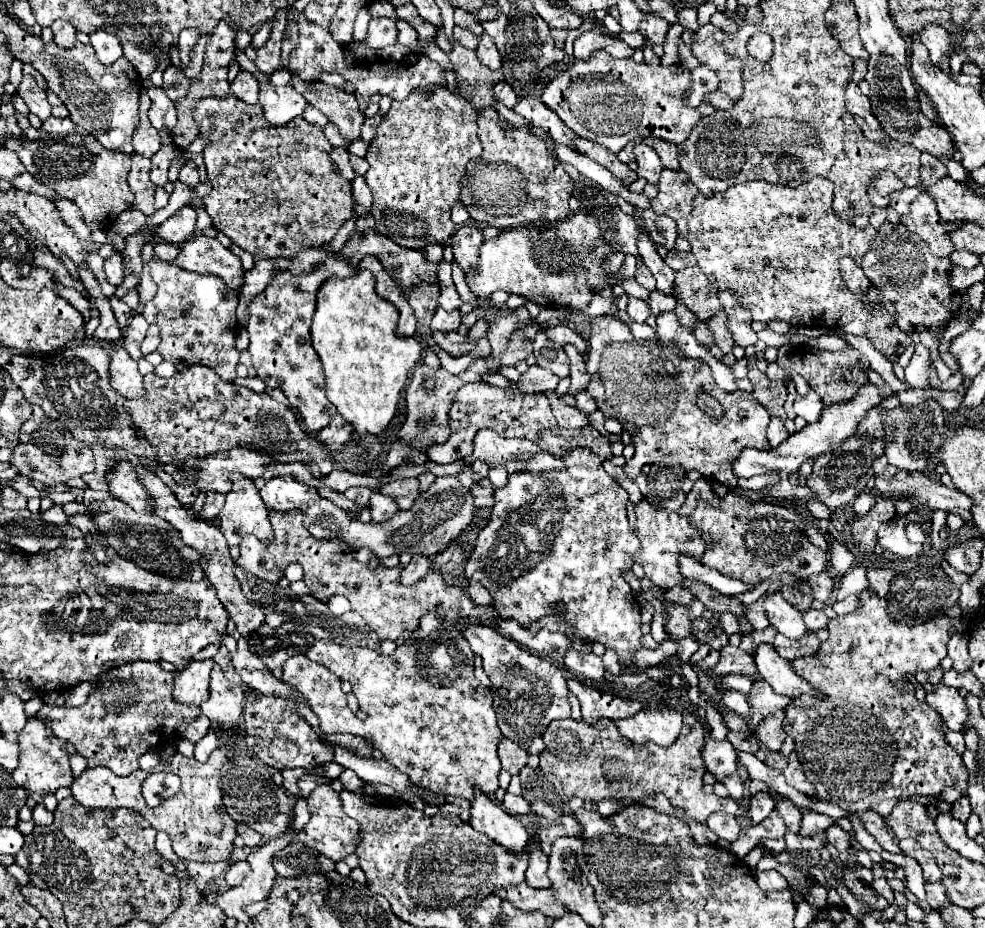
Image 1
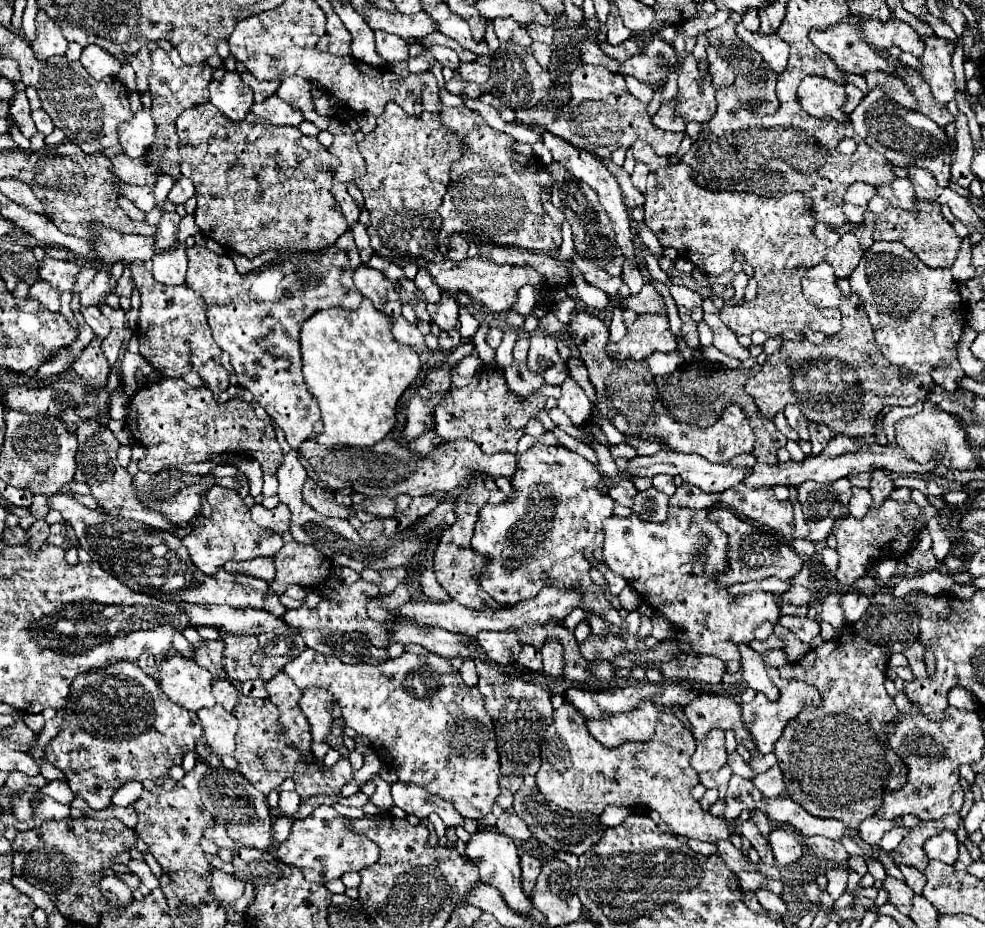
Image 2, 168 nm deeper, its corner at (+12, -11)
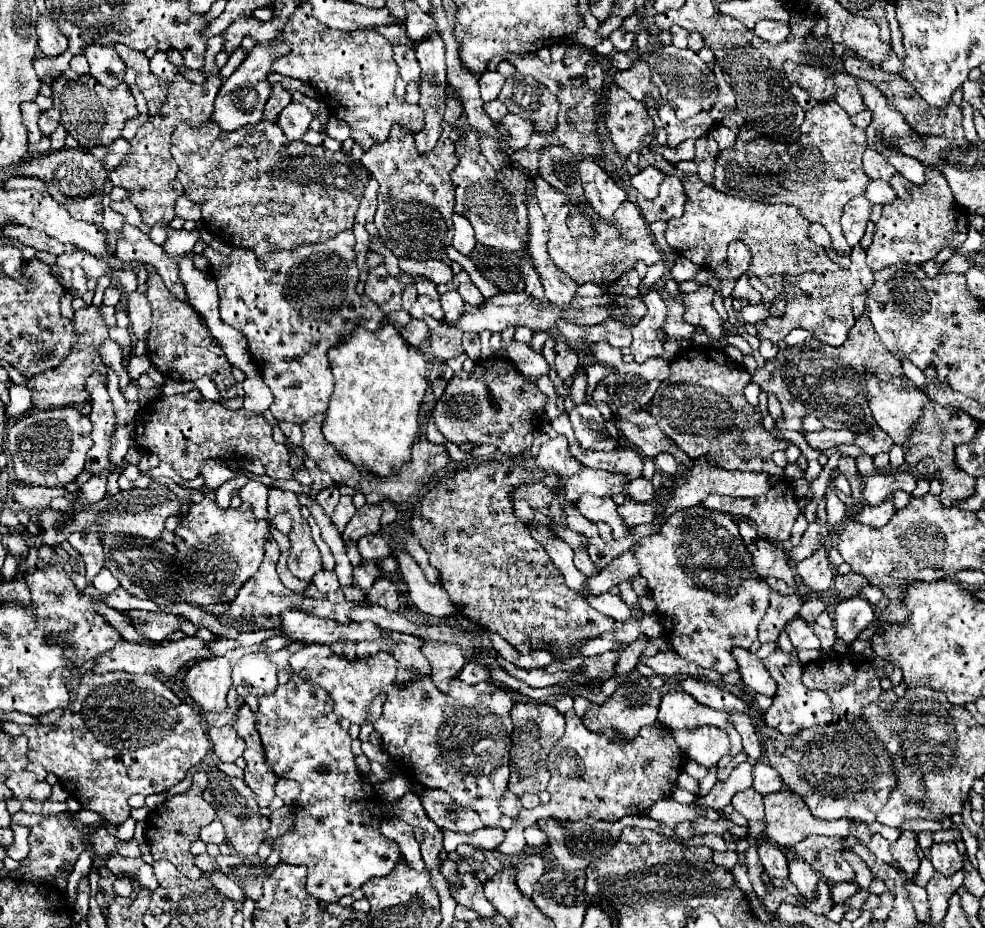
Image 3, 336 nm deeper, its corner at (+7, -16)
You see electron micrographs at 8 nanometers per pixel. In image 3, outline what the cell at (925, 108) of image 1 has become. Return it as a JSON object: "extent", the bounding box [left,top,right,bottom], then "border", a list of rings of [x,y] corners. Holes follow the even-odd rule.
{"extent":[835,74,866,116],"border":[[[837,74],[835,76],[835,88],[839,88],[839,92],[835,94],[835,102],[849,116],[858,114],[866,109],[861,92],[859,92],[859,86],[857,86],[857,82],[855,82],[853,76],[849,76],[849,74]]]}

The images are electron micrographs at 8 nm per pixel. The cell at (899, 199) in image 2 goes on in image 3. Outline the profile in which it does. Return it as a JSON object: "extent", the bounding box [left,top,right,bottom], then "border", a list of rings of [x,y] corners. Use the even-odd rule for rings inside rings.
{"extent":[865,180,895,204],"border":[[[871,180],[867,184],[865,196],[873,202],[873,204],[891,204],[891,198],[895,198],[893,188],[889,186],[889,182],[885,180]]]}

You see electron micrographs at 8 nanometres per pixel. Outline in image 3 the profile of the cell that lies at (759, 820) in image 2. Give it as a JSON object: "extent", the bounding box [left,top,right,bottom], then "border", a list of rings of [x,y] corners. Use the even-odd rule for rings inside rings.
{"extent":[731,788,765,836],"border":[[[753,788],[737,792],[731,800],[733,808],[743,814],[749,820],[749,832],[751,836],[759,836],[765,828],[765,812],[763,812],[763,796],[755,792]]]}

